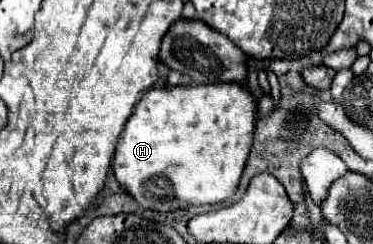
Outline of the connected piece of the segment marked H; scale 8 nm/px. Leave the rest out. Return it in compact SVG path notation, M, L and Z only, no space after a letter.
M237 82L223 84L191 84L149 90L135 106L133 116L127 120L117 138L113 172L125 190L143 206L157 212L177 208L219 204L231 198L241 182L255 136L257 100L249 88Z

